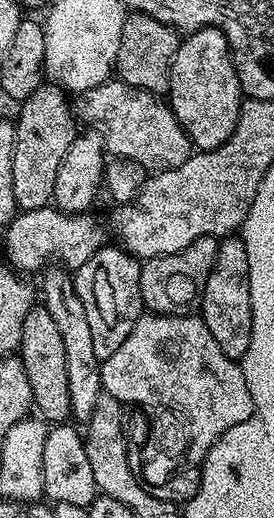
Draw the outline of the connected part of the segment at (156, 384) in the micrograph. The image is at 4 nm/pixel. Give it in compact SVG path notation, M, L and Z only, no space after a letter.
M151 311L141 315L134 323L134 331L130 331L130 335L126 335L126 343L122 343L122 347L118 347L118 351L114 351L114 355L110 355L110 359L100 362L100 384L107 396L125 406L140 407L144 401L164 401L164 405L176 405L176 409L180 409L180 413L188 413L188 421L192 421L192 457L197 463L200 463L208 454L208 448L216 440L222 435L226 435L226 431L230 431L230 427L238 427L238 423L246 423L246 419L254 416L256 408L250 399L250 391L246 388L246 375L240 370L240 361L228 357L226 351L222 351L222 347L218 347L218 339L214 339L214 335L210 335L210 327L206 327L203 317L199 315L188 316L192 315L173 315Z

